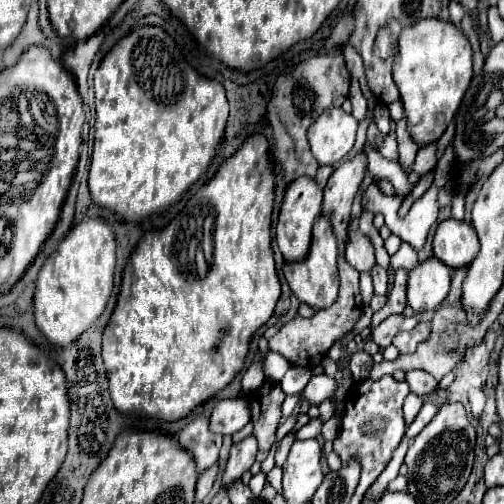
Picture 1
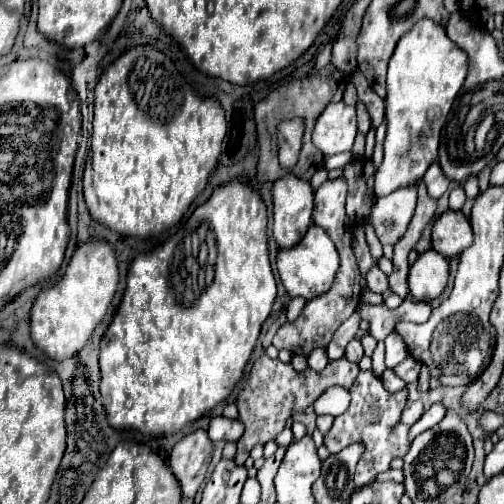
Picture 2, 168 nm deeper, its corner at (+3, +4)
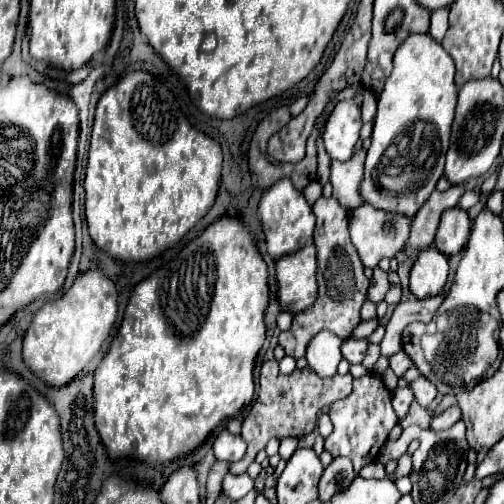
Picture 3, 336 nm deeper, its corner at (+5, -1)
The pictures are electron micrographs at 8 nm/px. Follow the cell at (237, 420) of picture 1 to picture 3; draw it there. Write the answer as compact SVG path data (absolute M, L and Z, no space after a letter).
M222 430L216 438L214 438L214 446L212 446L214 454L218 460L240 460L246 452L246 442L242 440L242 436L230 434L228 430Z

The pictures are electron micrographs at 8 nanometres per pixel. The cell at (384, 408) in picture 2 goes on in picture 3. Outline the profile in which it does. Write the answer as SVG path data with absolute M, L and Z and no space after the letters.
M372 372L362 378L356 378L352 392L346 398L330 404L328 416L332 420L334 430L324 440L324 450L332 456L348 456L354 464L356 474L362 470L362 466L378 458L380 448L388 438L388 432L398 424L398 416L392 408L392 392L386 390L382 376Z

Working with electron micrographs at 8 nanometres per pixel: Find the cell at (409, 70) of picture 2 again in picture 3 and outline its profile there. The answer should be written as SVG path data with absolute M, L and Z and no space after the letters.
M412 34L412 38L406 38L394 54L392 74L388 76L378 100L372 144L366 156L364 182L360 184L360 194L364 194L366 202L380 210L404 212L408 216L414 216L418 212L444 172L444 150L448 150L448 130L452 124L456 100L458 88L454 82L454 62L442 44L436 42L430 34Z

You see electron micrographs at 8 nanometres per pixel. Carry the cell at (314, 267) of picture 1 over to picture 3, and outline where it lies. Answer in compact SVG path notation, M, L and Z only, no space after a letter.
M306 244L296 254L286 254L276 260L278 300L282 310L292 314L306 310L316 302L318 280L316 280L316 246Z

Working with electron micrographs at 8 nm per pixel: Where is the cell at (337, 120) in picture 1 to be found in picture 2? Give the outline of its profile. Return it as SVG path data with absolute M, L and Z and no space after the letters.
M338 101L330 103L318 117L312 141L324 153L324 157L346 153L352 151L356 131L356 109L352 105L346 105L344 101Z

